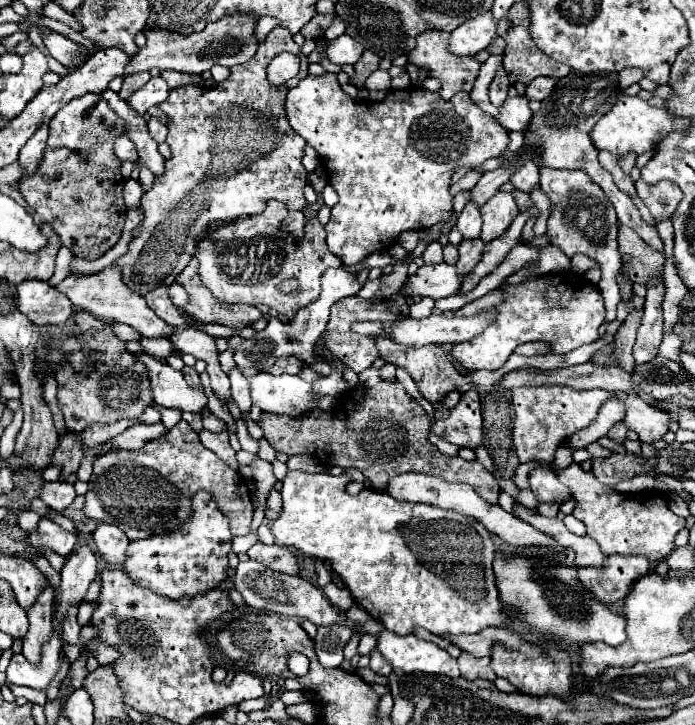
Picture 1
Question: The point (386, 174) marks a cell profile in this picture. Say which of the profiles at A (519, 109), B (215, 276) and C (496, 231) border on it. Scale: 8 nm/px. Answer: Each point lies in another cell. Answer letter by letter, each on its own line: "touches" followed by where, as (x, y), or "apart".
A: touches (500, 125)
B: touches (329, 248)
C: apart

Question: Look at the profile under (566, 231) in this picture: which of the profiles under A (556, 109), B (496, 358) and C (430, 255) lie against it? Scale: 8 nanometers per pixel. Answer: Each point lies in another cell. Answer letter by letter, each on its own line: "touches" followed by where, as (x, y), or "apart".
A: touches (592, 180)
B: touches (603, 302)
C: apart

